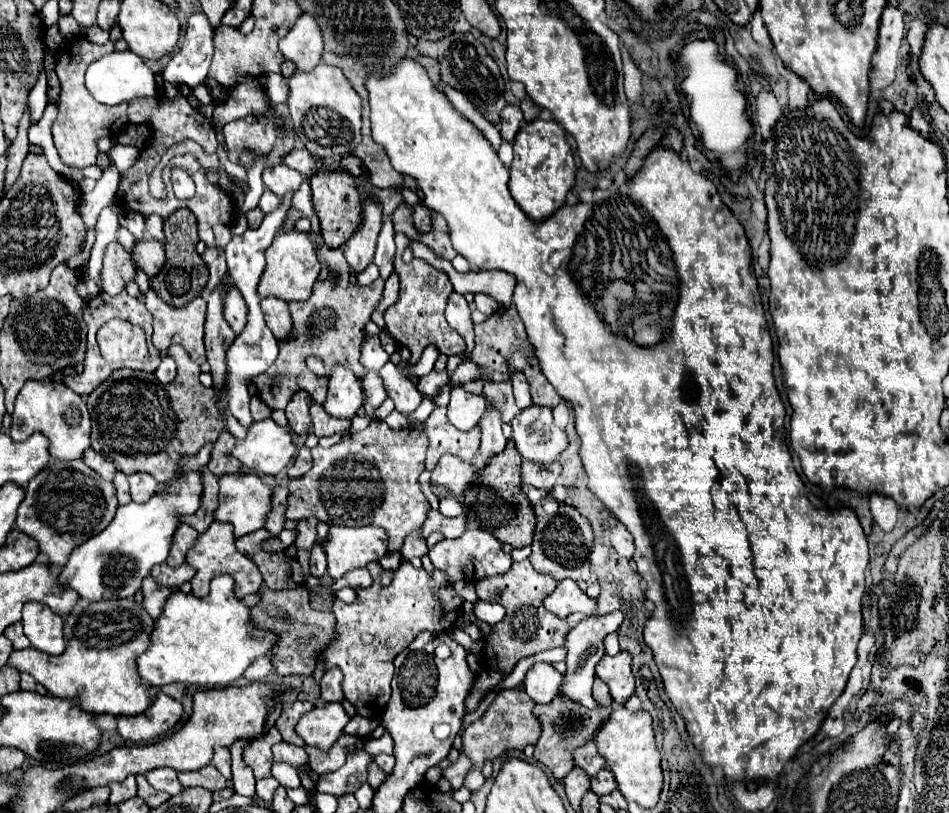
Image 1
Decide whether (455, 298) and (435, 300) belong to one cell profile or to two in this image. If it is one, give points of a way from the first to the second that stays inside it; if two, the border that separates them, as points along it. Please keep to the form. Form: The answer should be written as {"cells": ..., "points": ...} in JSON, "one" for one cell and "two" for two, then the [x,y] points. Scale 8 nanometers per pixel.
{"cells":"two","points":[[453,292],[448,297],[445,316],[450,327],[458,331],[464,338],[466,350],[461,355]]}

